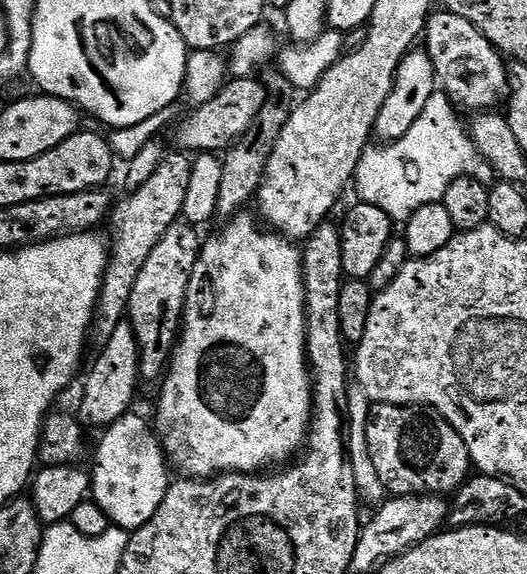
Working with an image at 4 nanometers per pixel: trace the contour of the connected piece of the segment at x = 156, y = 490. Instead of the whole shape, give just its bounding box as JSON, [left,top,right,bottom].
[90,412,172,533]

